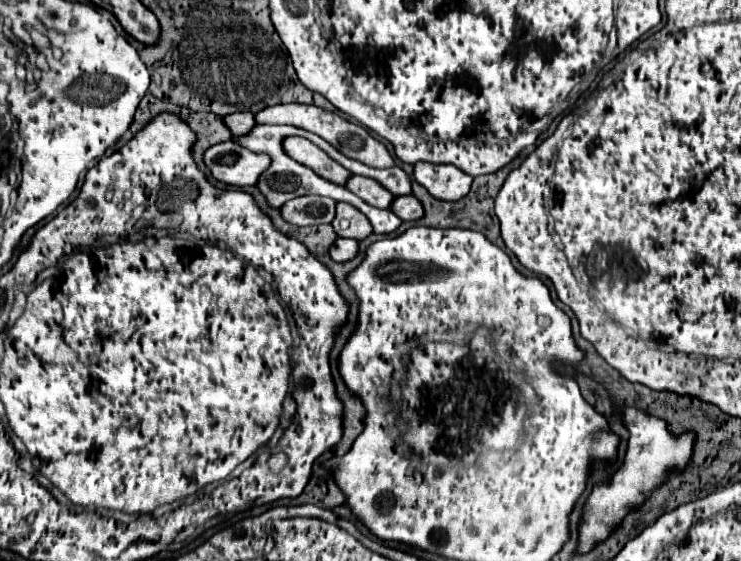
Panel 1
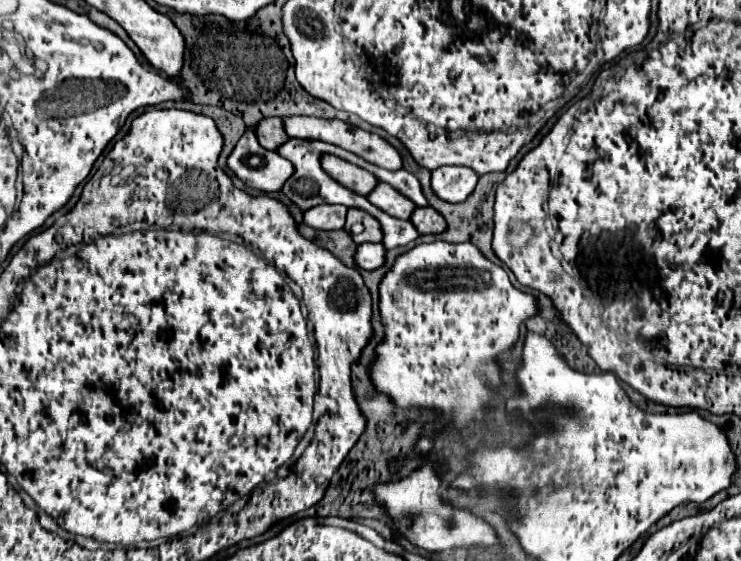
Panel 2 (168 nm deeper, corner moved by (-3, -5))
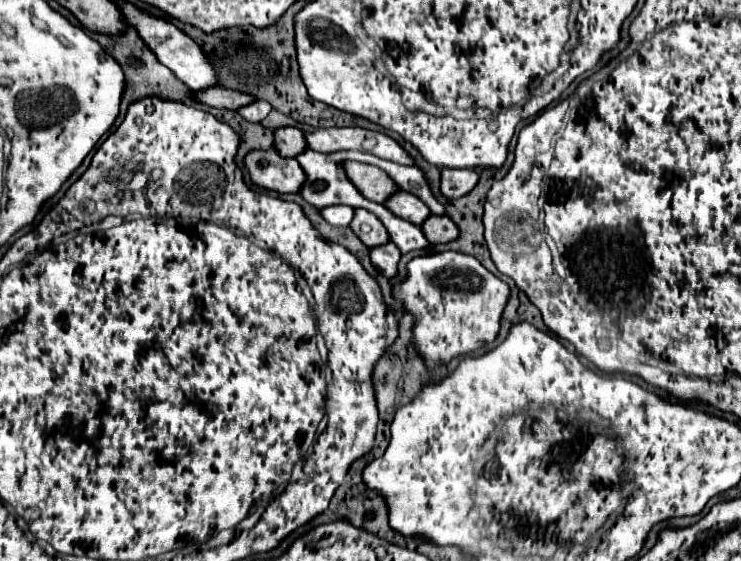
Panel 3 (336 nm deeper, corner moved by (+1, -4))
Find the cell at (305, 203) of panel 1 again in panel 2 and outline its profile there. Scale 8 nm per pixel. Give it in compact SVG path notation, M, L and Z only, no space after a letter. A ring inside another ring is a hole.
M318 205L304 211L304 221L314 229L342 229L346 211L344 205Z

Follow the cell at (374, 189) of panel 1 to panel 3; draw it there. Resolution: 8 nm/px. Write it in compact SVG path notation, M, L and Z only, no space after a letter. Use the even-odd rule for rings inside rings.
M404 190L394 192L394 194L388 198L388 202L384 202L384 206L386 206L392 214L396 214L396 216L412 222L412 224L418 224L418 226L430 216L430 210L426 208L426 204L424 204L420 198L408 194L408 192L404 192Z

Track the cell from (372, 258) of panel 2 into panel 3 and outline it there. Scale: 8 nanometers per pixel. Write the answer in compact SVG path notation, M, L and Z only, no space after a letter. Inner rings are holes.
M392 242L376 246L376 248L370 248L372 266L376 266L386 278L392 278L396 274L398 260L400 260L400 250Z

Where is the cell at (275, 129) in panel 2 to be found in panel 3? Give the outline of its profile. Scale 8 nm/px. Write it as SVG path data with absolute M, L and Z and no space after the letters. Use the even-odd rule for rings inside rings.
M282 126L282 128L274 130L274 150L280 156L294 158L304 148L306 148L306 142L304 142L302 130L290 128L290 126Z

